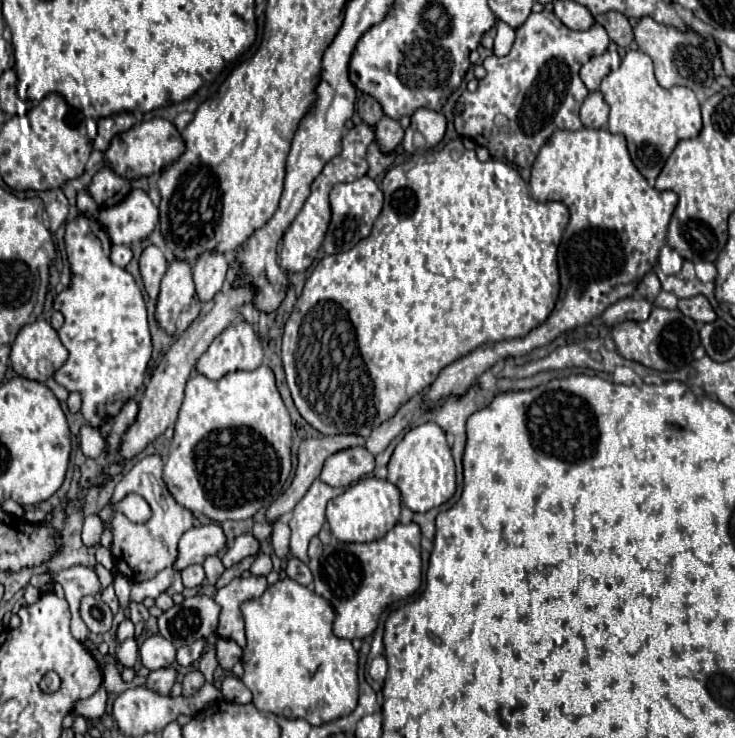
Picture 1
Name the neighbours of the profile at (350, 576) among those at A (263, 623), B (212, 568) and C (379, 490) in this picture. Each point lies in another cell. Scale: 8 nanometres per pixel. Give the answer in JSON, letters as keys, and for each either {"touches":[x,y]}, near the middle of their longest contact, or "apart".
{"A":{"touches":[334,613]},"B":"apart","C":{"touches":[367,541]}}

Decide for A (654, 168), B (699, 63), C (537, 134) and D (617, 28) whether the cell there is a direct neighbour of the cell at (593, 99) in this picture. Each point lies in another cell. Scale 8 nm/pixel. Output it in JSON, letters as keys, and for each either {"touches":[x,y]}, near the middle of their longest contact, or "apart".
{"A":{"touches":[608,107]},"B":"apart","C":{"touches":[580,108]},"D":"apart"}

